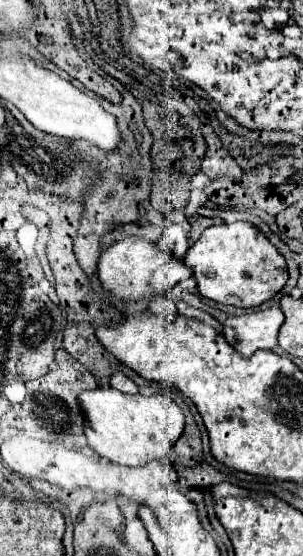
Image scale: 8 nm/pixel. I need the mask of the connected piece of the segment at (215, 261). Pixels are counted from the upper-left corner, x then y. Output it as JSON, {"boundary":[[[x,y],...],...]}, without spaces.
{"boundary":[[[245,221],[205,229],[189,247],[183,263],[193,269],[197,289],[203,297],[239,309],[259,307],[277,295],[287,283],[285,257],[255,225]]]}

